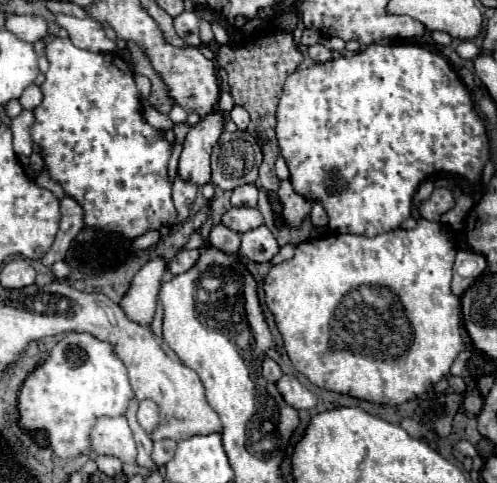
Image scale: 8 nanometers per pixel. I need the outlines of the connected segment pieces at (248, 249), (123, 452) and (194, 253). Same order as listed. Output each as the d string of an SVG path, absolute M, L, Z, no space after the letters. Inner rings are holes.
M260 225L258 229L242 233L242 245L240 245L240 255L256 261L256 263L268 263L272 261L274 255L278 255L280 247L276 243L276 237L266 225Z
M100 417L90 431L90 449L96 455L118 457L124 463L136 461L136 445L126 417Z
M182 249L182 251L178 251L176 257L172 257L168 261L168 271L172 275L180 275L180 273L192 269L194 263L196 263L196 259L198 259L198 255L200 255L198 249Z

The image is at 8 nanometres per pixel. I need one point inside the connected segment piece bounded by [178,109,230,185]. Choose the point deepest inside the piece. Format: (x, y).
(194, 165)

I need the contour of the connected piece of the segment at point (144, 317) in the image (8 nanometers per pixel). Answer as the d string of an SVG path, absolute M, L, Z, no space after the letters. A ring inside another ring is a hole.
M156 255L146 265L142 265L142 269L132 279L126 295L120 301L120 307L130 321L142 327L152 325L164 269L166 269L166 259Z

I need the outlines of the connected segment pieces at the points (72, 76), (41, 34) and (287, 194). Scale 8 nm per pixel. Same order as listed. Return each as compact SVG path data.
M68 37L52 39L46 45L46 57L50 61L50 69L44 85L40 87L44 99L34 109L36 123L32 127L32 139L42 149L48 175L84 209L84 225L102 229L104 233L112 233L124 241L132 241L160 227L176 225L178 213L172 203L172 183L168 179L172 145L160 131L148 125L140 113L140 95L134 83L132 67L118 55L80 49L72 45Z
M10 15L6 17L6 29L10 29L18 39L36 43L48 37L48 21L42 15Z
M282 181L282 183L280 183L280 187L278 187L278 197L280 197L282 205L284 205L284 219L286 219L286 223L292 225L292 227L298 227L298 225L302 223L302 219L308 217L312 203L306 201L304 197L296 195L296 193L292 191L290 181Z

